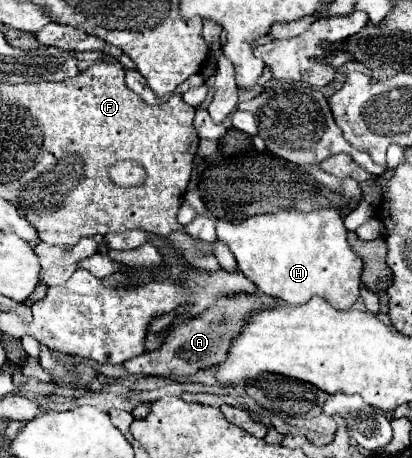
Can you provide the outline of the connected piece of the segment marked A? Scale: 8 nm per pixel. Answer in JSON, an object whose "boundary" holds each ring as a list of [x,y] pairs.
{"boundary":[[[232,294],[218,304],[212,304],[212,308],[204,310],[202,314],[194,316],[192,320],[178,324],[172,328],[172,332],[166,332],[164,344],[154,352],[144,352],[140,356],[134,356],[132,360],[124,362],[124,368],[130,374],[146,374],[146,376],[192,376],[198,370],[212,368],[228,356],[228,344],[232,344],[232,336],[240,332],[244,320],[252,316],[252,312],[258,312],[258,308],[276,306],[280,300],[266,294]]]}

